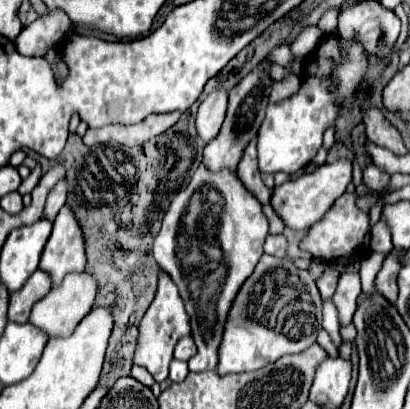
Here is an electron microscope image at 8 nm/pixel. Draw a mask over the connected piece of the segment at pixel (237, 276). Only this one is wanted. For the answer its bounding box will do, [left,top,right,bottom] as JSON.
[154,163,268,371]

